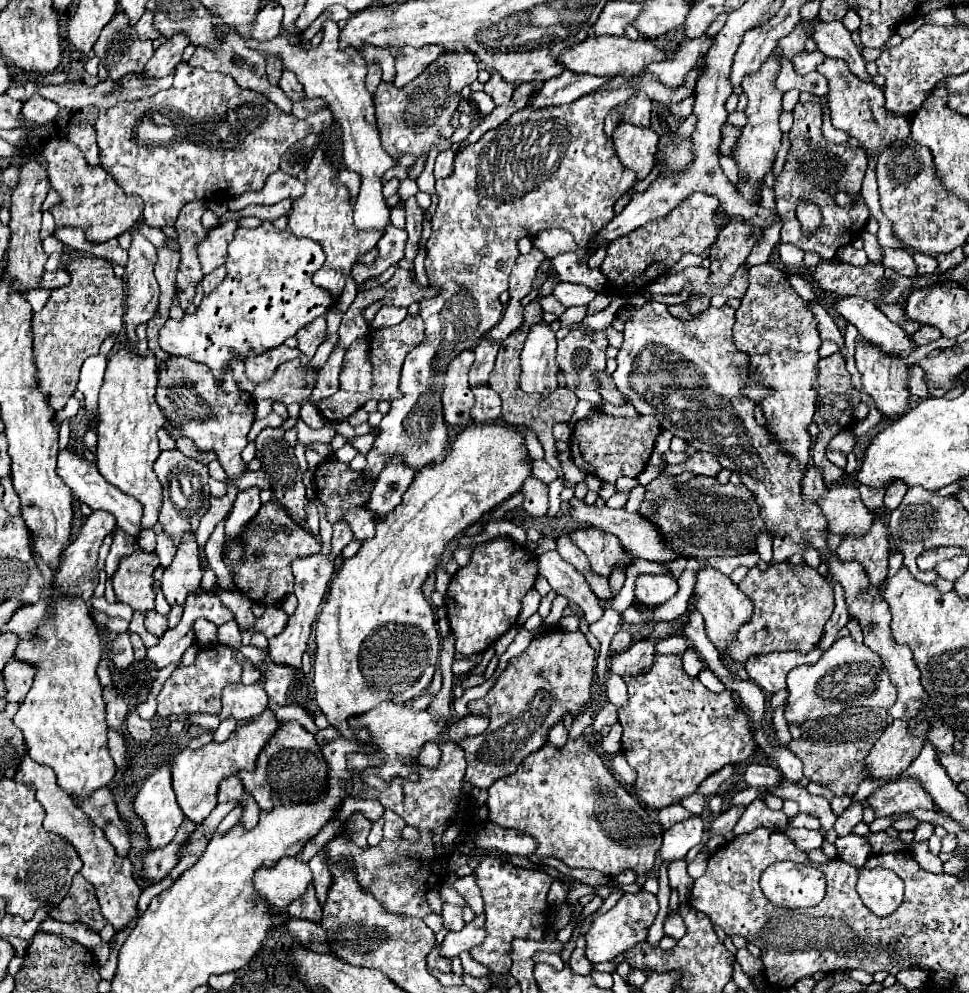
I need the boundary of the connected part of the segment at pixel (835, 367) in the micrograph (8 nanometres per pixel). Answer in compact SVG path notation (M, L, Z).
M841 353L823 357L819 361L819 375L817 375L817 401L815 401L815 423L819 427L819 435L817 441L831 441L841 429L847 429L853 421L853 425L857 423L853 419L853 409L861 403L861 393L855 391L855 387L851 385L849 379L849 371L845 367L845 359Z

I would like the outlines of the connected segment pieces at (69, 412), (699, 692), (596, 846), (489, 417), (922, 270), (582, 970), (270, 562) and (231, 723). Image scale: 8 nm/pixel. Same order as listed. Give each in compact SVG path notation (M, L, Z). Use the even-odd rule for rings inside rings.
M73 396L70 397L65 405L65 407L55 414L55 422L61 423L65 419L70 419L71 417L75 416L80 409L80 402L74 398Z
M655 655L653 667L641 675L623 677L629 693L629 701L619 709L619 723L623 727L623 749L629 765L637 771L635 793L651 809L659 811L671 803L679 803L681 797L695 793L699 783L725 765L745 761L759 745L753 739L753 727L749 715L737 709L733 695L711 693L699 679L689 677L683 669L681 655Z
M583 735L567 739L559 749L547 741L539 751L527 755L527 759L519 763L515 775L499 779L489 789L487 807L491 823L531 835L539 843L539 857L555 857L571 869L599 869L609 877L615 877L625 869L635 869L639 875L645 875L653 867L661 847L661 825L649 817L637 799L627 797L627 789L609 773Z
M489 385L475 387L473 393L475 393L475 405L471 407L471 419L481 421L481 423L497 421L501 415L499 395Z
M913 253L913 259L917 263L917 273L919 275L931 275L937 271L937 259L927 255L927 253Z
M584 934L577 937L577 947L573 949L573 953L571 953L567 965L571 965L571 969L573 969L575 973L579 973L579 975L589 975L589 973L591 973L593 967L591 967L591 963L585 959Z
M275 501L263 503L255 519L247 523L243 543L247 543L247 559L243 559L243 563L235 567L235 585L253 603L273 607L279 607L283 603L281 599L293 593L291 563L299 557L315 555L321 551L321 541L315 539L309 531L305 531L297 521L293 521Z
M227 719L227 721L223 721L219 727L217 727L217 731L213 733L213 741L215 743L223 743L223 741L227 741L229 739L229 735L233 733L233 729L235 729L235 719Z

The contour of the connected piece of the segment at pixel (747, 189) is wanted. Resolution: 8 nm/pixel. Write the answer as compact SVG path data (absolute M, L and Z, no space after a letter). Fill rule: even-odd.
M775 51L773 55L769 55L769 59L763 63L763 67L759 67L759 71L755 71L755 75L747 75L747 79L743 79L741 87L749 97L749 105L745 109L747 113L747 125L741 129L739 135L739 145L735 147L735 161L739 167L739 173L747 175L747 181L739 181L739 195L745 197L747 201L751 201L751 197L755 193L761 191L759 183L763 181L765 173L771 169L777 149L781 145L781 129L779 129L779 115L783 111L781 107L781 99L783 93L775 87L775 73L779 73L779 57L783 53Z

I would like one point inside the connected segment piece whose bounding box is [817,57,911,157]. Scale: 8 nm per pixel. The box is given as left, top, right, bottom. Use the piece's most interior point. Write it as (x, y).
(856, 106)

